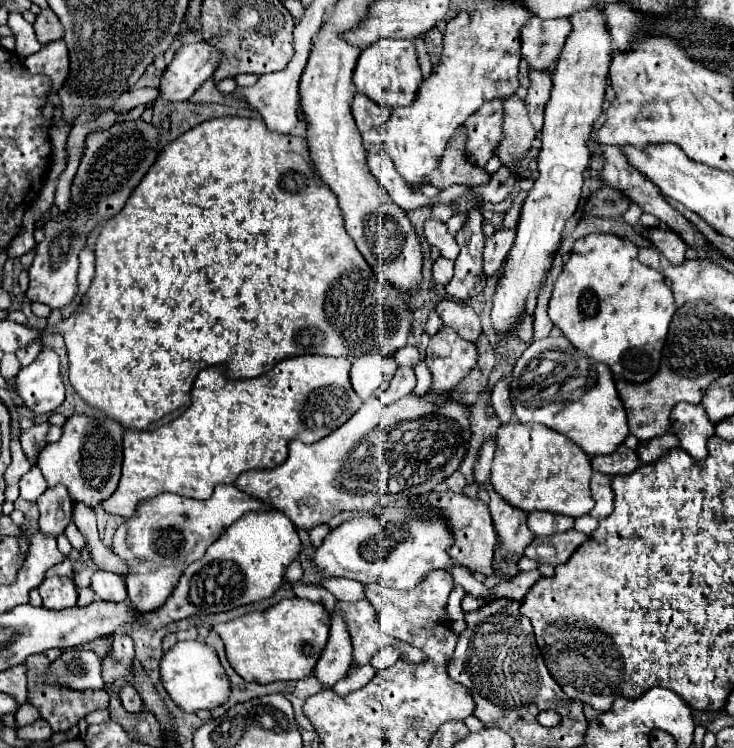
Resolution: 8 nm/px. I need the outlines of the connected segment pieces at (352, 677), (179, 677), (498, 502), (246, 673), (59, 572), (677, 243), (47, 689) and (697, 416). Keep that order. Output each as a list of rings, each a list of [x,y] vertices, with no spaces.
[[[364,664],[364,666],[360,666],[360,668],[354,666],[354,668],[334,686],[334,692],[340,694],[340,696],[346,696],[348,692],[354,692],[354,690],[366,686],[366,684],[372,680],[374,674],[376,674],[376,670],[372,668],[372,664]]]
[[[202,640],[178,642],[172,650],[168,650],[160,662],[160,674],[162,674],[162,684],[170,694],[170,698],[174,700],[174,704],[186,712],[212,710],[228,702],[230,696],[228,674],[222,668],[214,648],[210,648]]]
[[[488,486],[488,490],[490,490],[490,500],[492,500],[490,502],[490,514],[492,514],[496,534],[498,534],[498,542],[494,548],[494,560],[492,560],[492,568],[494,568],[492,576],[512,580],[520,572],[518,560],[524,556],[524,548],[534,540],[534,534],[528,532],[528,528],[526,528],[526,516],[528,514],[522,514],[516,508],[510,508],[510,504],[506,504],[506,500],[502,500],[496,492],[492,492],[490,486]]]
[[[290,598],[274,604],[272,608],[264,612],[250,612],[236,620],[230,620],[226,624],[216,624],[214,630],[222,636],[226,646],[226,656],[230,666],[246,680],[246,682],[258,682],[258,684],[270,684],[278,680],[300,680],[312,674],[322,650],[326,648],[328,636],[330,636],[330,612],[324,610],[322,604],[302,600],[302,598]]]
[[[64,560],[62,564],[58,564],[58,566],[54,566],[54,568],[50,568],[50,570],[46,572],[46,578],[50,578],[50,576],[68,576],[68,578],[74,578],[72,564],[70,564],[68,560]]]
[[[652,228],[646,230],[646,236],[652,240],[654,248],[658,248],[672,266],[678,266],[686,260],[686,242],[670,228]]]
[[[36,654],[36,656],[28,656],[28,660],[24,660],[26,664],[26,676],[28,676],[28,702],[40,712],[40,716],[52,726],[54,732],[66,732],[70,726],[78,724],[80,718],[84,718],[88,712],[94,712],[98,708],[108,708],[110,704],[110,696],[108,692],[102,690],[72,690],[66,688],[62,684],[50,684],[46,680],[42,680],[42,672],[46,672],[46,666],[50,666],[50,660],[44,654]]]
[[[678,402],[670,414],[672,432],[678,436],[680,446],[696,460],[706,460],[706,442],[714,436],[714,424],[710,424],[704,408],[698,404]]]

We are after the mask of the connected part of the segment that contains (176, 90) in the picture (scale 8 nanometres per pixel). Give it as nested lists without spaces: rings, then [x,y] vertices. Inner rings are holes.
[[[196,42],[182,46],[160,76],[160,98],[166,102],[188,100],[214,74],[216,66],[218,54],[210,44]]]

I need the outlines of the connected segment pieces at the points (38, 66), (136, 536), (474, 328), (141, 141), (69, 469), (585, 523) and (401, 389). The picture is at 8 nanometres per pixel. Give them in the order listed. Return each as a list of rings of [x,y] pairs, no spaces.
[[[64,40],[50,42],[42,46],[40,52],[28,56],[24,60],[24,66],[31,74],[43,74],[50,76],[54,86],[62,86],[68,70],[70,70],[70,58],[68,58],[68,48]]]
[[[232,484],[216,486],[212,498],[208,500],[160,494],[138,504],[136,514],[124,520],[124,524],[114,532],[112,538],[114,554],[128,566],[124,582],[132,606],[144,614],[164,604],[166,596],[170,596],[188,564],[202,558],[206,548],[240,516],[256,510],[270,510],[270,506],[256,498],[250,498]]]
[[[442,300],[436,306],[438,316],[442,318],[444,326],[456,330],[464,340],[468,342],[476,342],[478,336],[482,334],[480,328],[480,318],[474,312],[474,308],[466,302],[458,302],[458,300]]]
[[[144,120],[116,122],[110,130],[90,134],[86,138],[86,154],[80,162],[76,178],[72,182],[72,202],[74,218],[50,220],[46,222],[46,238],[36,246],[36,258],[30,274],[30,288],[26,292],[30,302],[40,302],[50,306],[50,310],[60,310],[78,294],[78,252],[84,246],[86,236],[100,226],[102,220],[118,214],[132,190],[144,178],[148,168],[156,162],[158,132],[152,124]]]
[[[74,414],[62,426],[62,436],[58,442],[48,444],[36,460],[48,486],[66,484],[70,498],[74,502],[84,502],[94,508],[102,498],[108,498],[118,488],[120,468],[122,468],[122,426],[108,416],[86,416]]]
[[[588,514],[582,516],[582,518],[576,518],[576,524],[574,524],[574,528],[580,530],[582,534],[586,534],[586,536],[590,536],[596,530],[596,526],[598,526],[598,520],[590,518]]]
[[[400,366],[392,378],[392,384],[390,388],[380,396],[382,402],[390,404],[394,400],[400,400],[404,396],[408,396],[416,386],[416,376],[414,376],[414,370],[410,366]]]

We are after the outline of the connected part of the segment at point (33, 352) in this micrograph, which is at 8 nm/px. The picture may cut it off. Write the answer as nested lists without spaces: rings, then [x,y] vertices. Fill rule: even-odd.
[[[36,340],[36,342],[32,342],[30,346],[18,350],[18,352],[16,352],[16,358],[18,358],[18,362],[20,362],[20,368],[32,364],[32,360],[40,354],[40,350],[42,350],[42,342],[40,342],[40,340]]]

